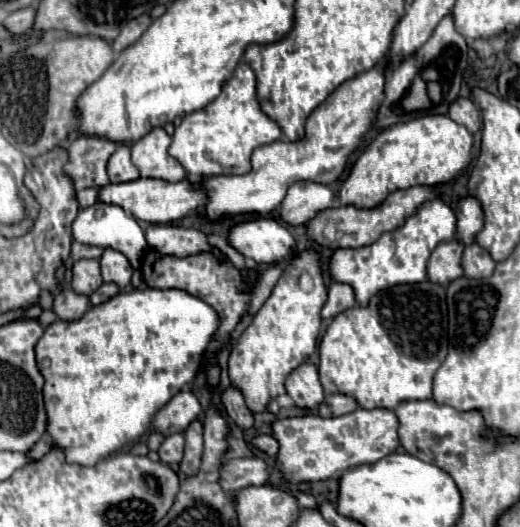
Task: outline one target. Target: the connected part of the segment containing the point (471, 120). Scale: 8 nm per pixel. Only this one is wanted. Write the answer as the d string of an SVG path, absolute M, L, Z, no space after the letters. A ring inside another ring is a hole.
M458 98L458 100L454 100L450 104L448 116L454 122L466 126L472 134L480 130L480 112L478 112L478 108L474 106L474 102L470 98Z

